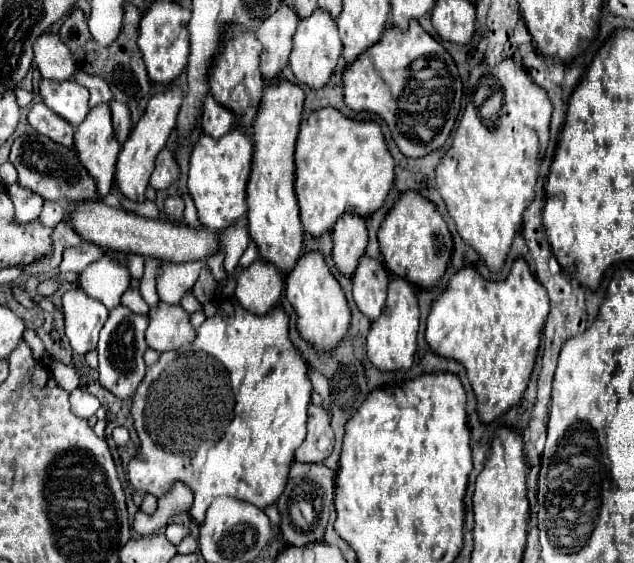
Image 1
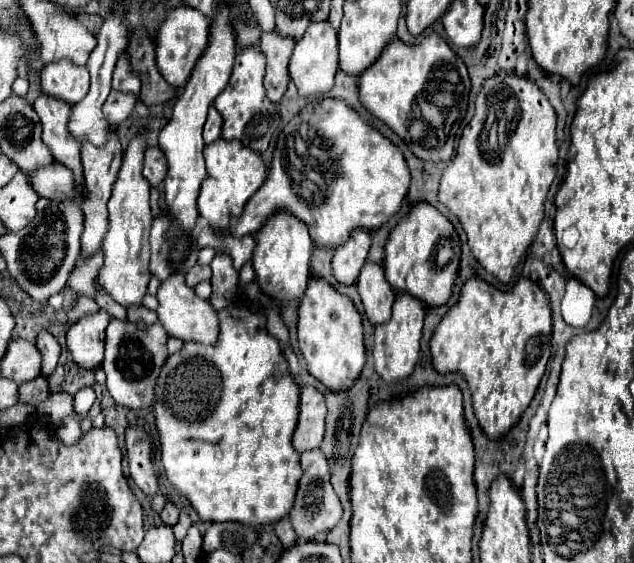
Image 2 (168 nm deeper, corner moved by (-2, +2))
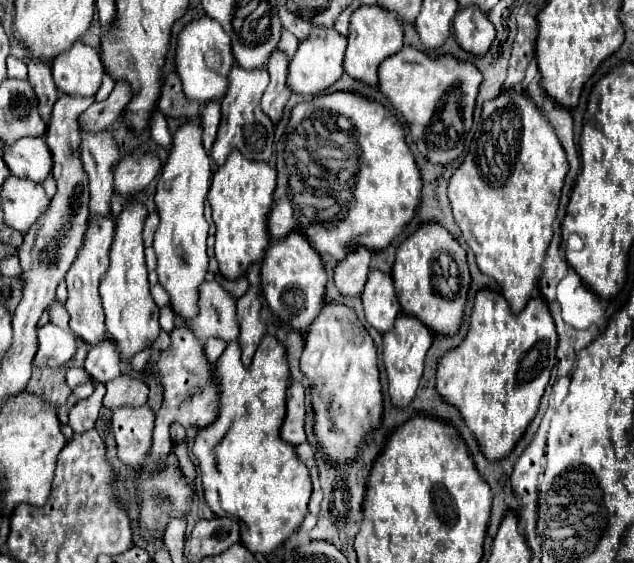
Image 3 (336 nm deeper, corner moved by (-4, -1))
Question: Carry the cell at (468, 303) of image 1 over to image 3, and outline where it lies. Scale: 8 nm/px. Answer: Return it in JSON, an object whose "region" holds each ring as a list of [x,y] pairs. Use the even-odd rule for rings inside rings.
{"region":[[[484,288],[476,294],[466,338],[456,346],[456,350],[452,348],[438,362],[436,390],[440,396],[444,396],[446,402],[452,402],[460,410],[488,460],[504,458],[516,446],[530,420],[534,418],[556,362],[556,342],[556,326],[542,298],[530,298],[524,310],[514,314],[500,292]]]}

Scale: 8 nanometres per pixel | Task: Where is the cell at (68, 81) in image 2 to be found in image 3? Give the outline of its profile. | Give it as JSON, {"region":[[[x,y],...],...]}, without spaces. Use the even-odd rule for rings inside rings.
{"region":[[[74,42],[70,50],[54,58],[52,80],[64,94],[94,96],[100,88],[102,68],[100,54],[94,48]]]}

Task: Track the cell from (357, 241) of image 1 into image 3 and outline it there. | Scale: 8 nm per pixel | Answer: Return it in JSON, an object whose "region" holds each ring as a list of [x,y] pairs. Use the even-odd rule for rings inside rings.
{"region":[[[354,246],[348,250],[346,258],[334,266],[334,282],[342,296],[360,296],[370,270],[372,250],[364,246]]]}

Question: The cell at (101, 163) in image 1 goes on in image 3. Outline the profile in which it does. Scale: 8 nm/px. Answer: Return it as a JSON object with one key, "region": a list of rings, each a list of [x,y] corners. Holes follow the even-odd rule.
{"region":[[[112,214],[92,218],[92,222],[88,222],[88,230],[84,236],[84,244],[78,252],[78,258],[74,260],[72,268],[68,270],[64,278],[68,284],[68,300],[64,306],[70,314],[70,328],[76,336],[80,336],[88,344],[98,342],[100,338],[108,336],[106,326],[104,326],[104,310],[102,310],[102,298],[100,298],[98,286],[100,286],[100,278],[104,270],[108,268],[108,246],[112,242],[112,232],[114,232]]]}

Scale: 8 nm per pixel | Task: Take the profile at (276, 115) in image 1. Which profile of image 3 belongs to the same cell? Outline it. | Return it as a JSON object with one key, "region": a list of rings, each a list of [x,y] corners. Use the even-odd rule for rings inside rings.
{"region":[[[290,232],[286,238],[272,242],[260,264],[260,288],[270,310],[298,332],[306,332],[324,304],[326,272],[320,254],[300,232]]]}

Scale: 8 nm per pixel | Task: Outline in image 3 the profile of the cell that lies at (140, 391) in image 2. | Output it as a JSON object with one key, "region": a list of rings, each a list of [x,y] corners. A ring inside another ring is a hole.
{"region":[[[176,326],[170,332],[170,348],[162,350],[156,362],[146,362],[142,376],[158,376],[158,382],[162,386],[162,406],[160,406],[160,426],[168,428],[170,424],[180,424],[184,428],[204,428],[208,426],[208,422],[212,422],[216,418],[216,390],[212,386],[212,364],[206,362],[204,358],[204,342],[196,340],[192,336],[192,332],[186,326]]]}

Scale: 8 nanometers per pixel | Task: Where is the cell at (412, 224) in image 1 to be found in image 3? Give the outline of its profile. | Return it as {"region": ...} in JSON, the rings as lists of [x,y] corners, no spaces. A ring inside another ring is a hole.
{"region":[[[426,222],[418,226],[396,250],[392,266],[392,280],[396,296],[406,314],[416,316],[430,326],[432,332],[454,334],[460,326],[466,294],[470,288],[470,274],[466,264],[466,252],[458,240],[440,222]]]}

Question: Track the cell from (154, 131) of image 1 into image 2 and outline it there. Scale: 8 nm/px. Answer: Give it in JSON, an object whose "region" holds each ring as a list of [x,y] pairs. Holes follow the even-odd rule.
{"region":[[[140,133],[138,137],[132,139],[128,151],[124,153],[118,181],[114,183],[114,191],[108,203],[108,231],[102,239],[104,263],[100,267],[98,281],[100,287],[124,309],[132,305],[142,305],[150,281],[148,233],[152,225],[152,213],[150,213],[150,185],[142,177],[144,149],[146,149],[146,135]]]}

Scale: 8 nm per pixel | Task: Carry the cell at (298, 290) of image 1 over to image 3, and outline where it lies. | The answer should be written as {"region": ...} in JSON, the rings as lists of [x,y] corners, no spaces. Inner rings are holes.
{"region":[[[324,304],[306,332],[300,370],[312,382],[312,408],[316,412],[314,432],[326,458],[332,462],[356,458],[366,432],[382,418],[376,358],[374,340],[358,320],[356,312],[342,304]]]}

